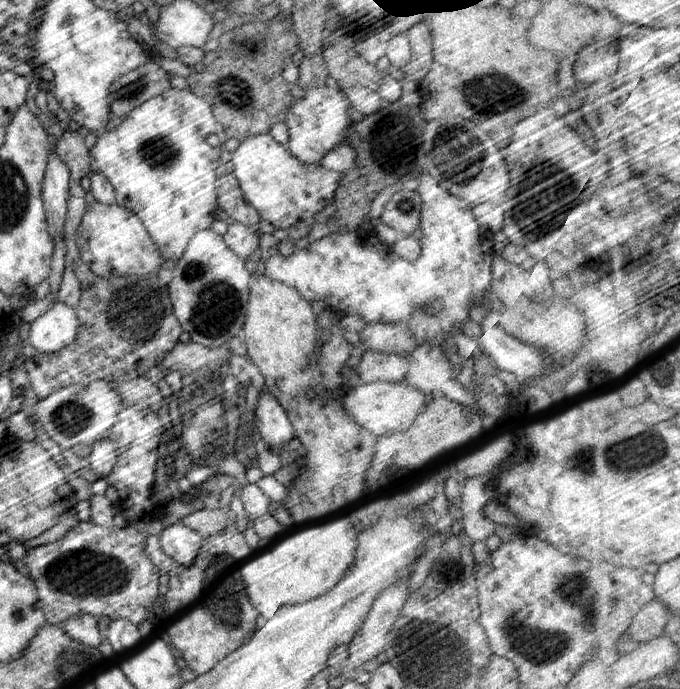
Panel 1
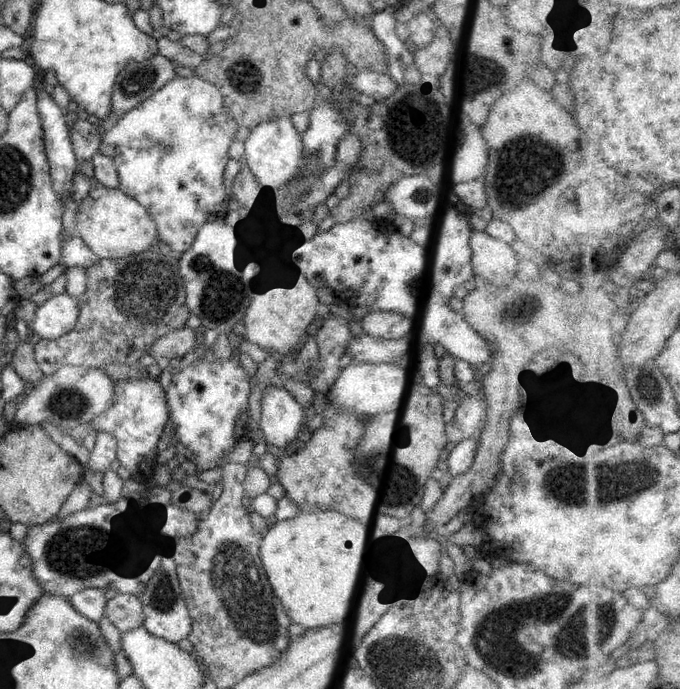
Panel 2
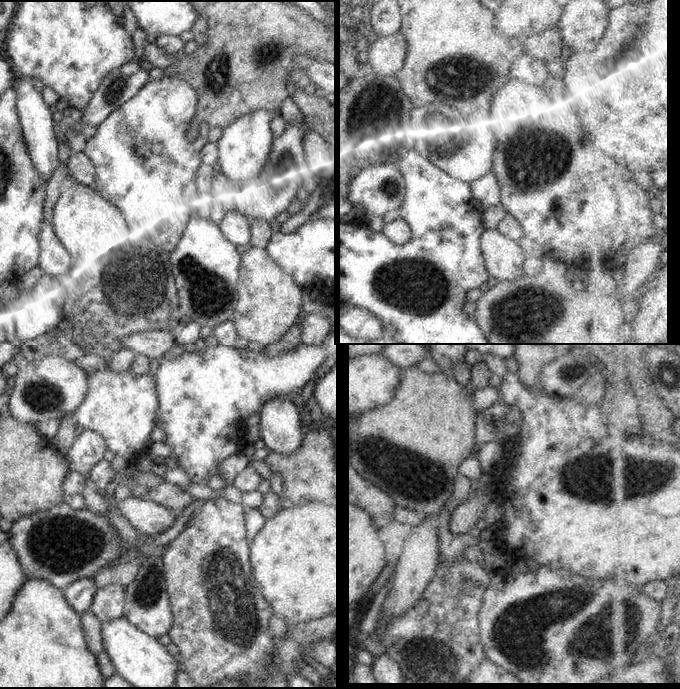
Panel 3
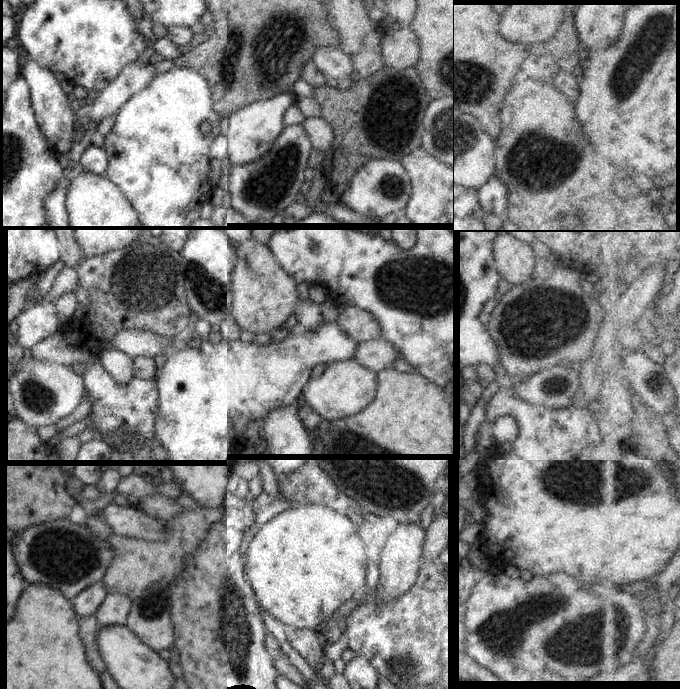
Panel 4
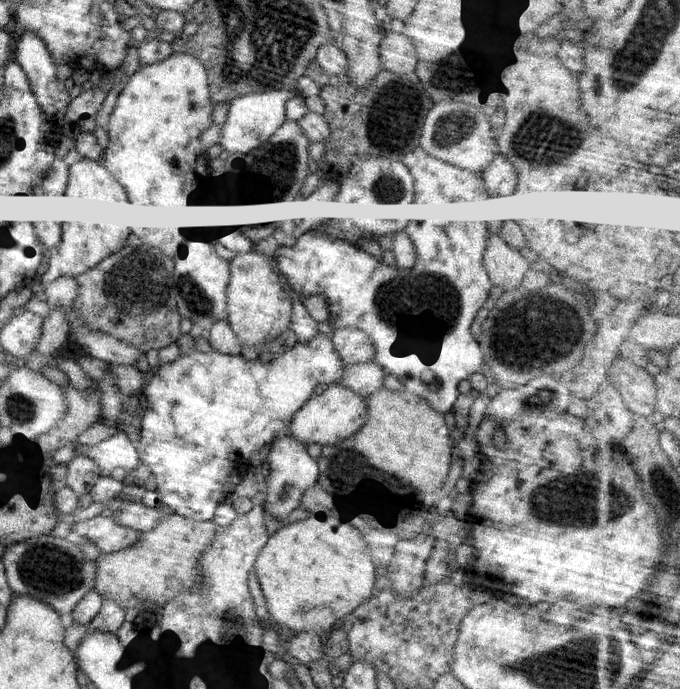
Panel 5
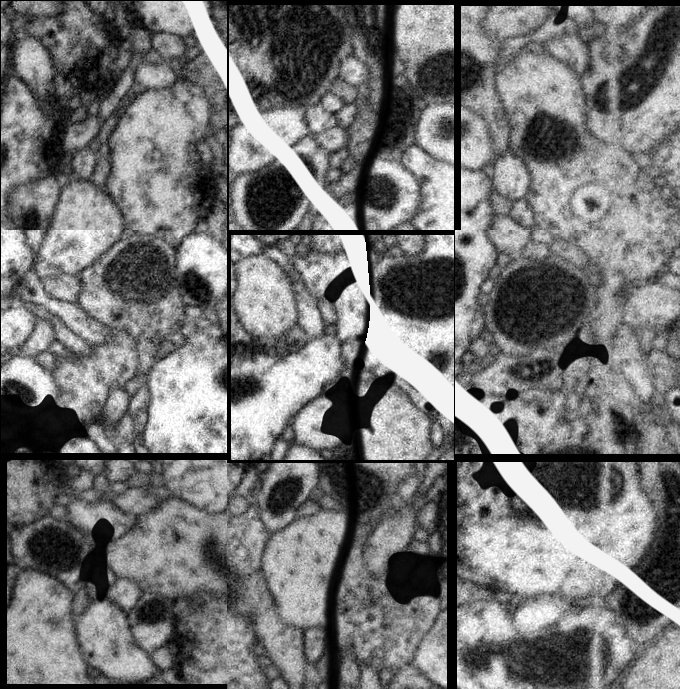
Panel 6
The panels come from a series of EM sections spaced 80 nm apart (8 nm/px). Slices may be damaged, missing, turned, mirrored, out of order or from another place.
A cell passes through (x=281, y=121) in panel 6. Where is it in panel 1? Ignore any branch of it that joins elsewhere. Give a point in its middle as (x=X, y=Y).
(x=285, y=192)

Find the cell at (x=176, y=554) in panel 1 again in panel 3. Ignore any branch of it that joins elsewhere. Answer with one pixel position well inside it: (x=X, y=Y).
(x=150, y=518)

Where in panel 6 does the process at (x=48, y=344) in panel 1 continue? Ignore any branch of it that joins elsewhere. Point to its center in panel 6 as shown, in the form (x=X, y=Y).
(x=10, y=326)

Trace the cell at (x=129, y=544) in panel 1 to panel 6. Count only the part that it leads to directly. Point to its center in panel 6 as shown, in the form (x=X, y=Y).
(x=49, y=545)

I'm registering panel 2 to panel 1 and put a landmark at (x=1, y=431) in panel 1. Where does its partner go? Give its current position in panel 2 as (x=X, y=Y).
(x=11, y=416)

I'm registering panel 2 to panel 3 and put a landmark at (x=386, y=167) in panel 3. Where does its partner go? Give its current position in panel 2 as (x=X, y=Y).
(x=414, y=176)

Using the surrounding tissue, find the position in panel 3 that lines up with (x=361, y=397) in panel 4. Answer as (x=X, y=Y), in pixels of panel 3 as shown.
(x=376, y=394)

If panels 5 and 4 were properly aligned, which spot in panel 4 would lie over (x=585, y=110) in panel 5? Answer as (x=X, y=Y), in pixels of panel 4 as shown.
(x=579, y=130)

